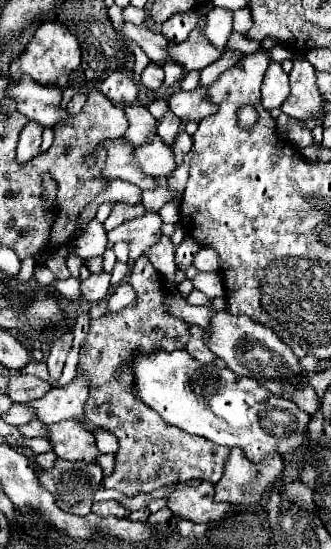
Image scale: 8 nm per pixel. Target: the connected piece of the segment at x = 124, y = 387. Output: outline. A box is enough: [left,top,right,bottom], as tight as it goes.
[78,256,230,496]

